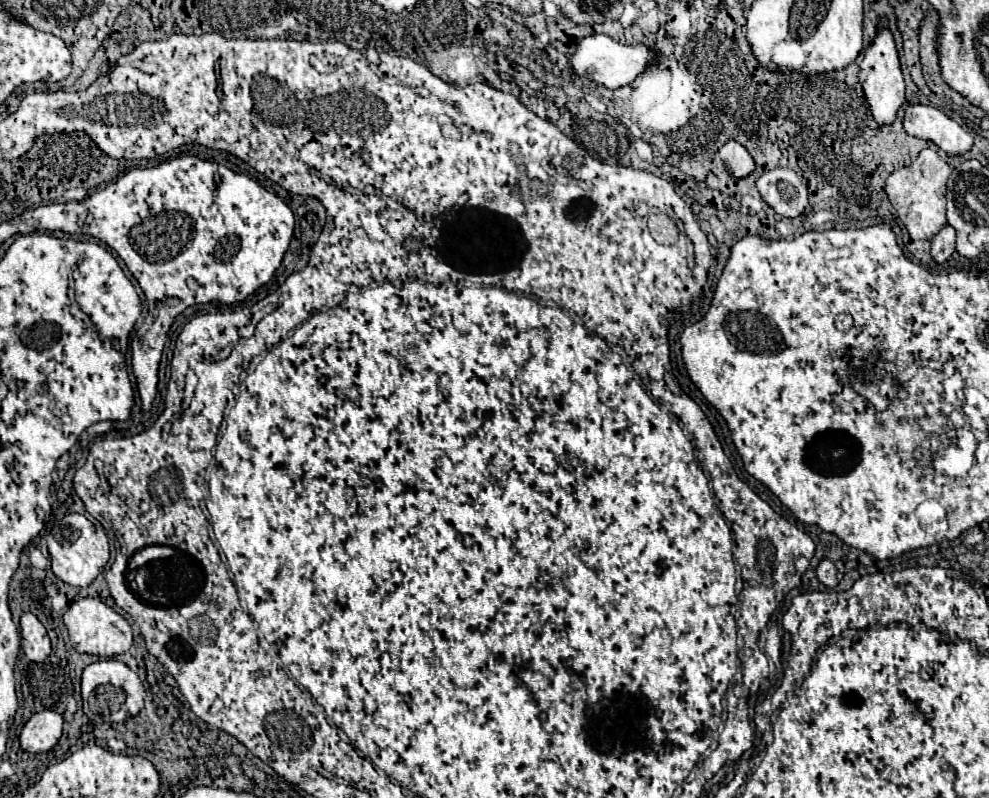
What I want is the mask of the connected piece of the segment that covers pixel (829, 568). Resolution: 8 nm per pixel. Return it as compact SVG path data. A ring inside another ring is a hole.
M822 559L818 569L816 569L816 577L820 583L824 583L826 587L834 589L838 585L838 577L836 577L836 565L830 559Z

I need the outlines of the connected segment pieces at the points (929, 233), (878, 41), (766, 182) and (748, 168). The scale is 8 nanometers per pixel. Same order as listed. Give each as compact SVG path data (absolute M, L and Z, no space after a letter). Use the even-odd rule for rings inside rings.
M924 147L912 165L896 169L894 173L888 175L886 195L888 195L890 203L894 205L894 209L898 211L898 217L906 225L912 239L932 239L944 227L944 223L946 223L946 179L950 175L950 171L952 171L950 165L946 163L944 157L940 157L936 147Z
M882 27L878 35L872 39L870 47L864 51L864 59L860 63L860 75L858 75L866 101L870 105L870 111L878 123L892 123L896 119L896 113L904 101L904 77L900 69L898 49L892 37L890 27Z
M790 167L764 171L758 177L756 187L762 199L784 217L798 217L808 205L808 191L802 185L798 173L790 171Z
M728 139L720 149L718 155L722 157L722 161L726 163L728 171L734 177L746 177L748 173L754 171L756 163L752 159L752 155L746 151L746 147L742 143L738 143L736 139Z

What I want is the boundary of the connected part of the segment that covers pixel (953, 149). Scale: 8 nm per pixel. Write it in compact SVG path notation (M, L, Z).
M910 105L904 115L904 131L908 135L936 143L948 155L962 155L972 147L972 135L964 131L954 119L936 107Z

